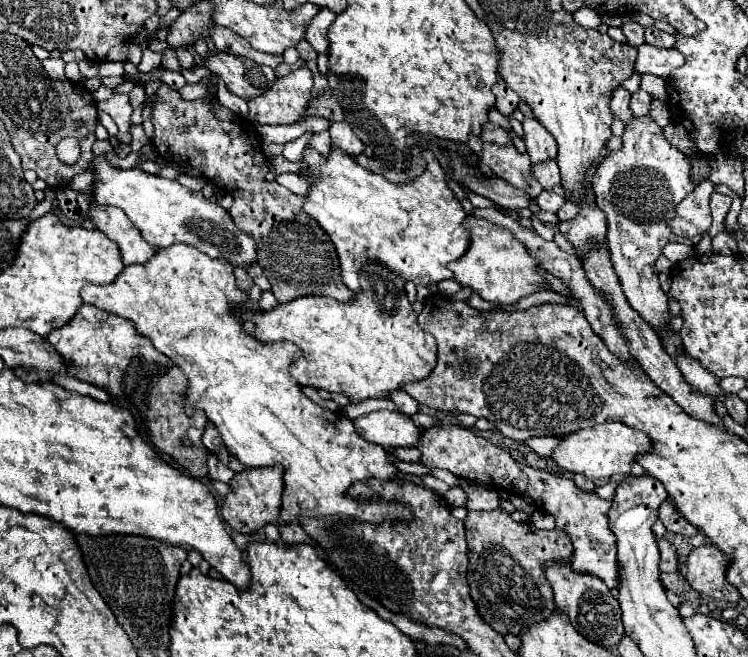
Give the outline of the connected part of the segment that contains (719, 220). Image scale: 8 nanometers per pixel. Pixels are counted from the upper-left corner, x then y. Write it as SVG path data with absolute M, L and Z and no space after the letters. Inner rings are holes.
M714 192L712 200L710 200L710 208L712 208L712 226L708 230L710 236L716 236L718 232L724 232L724 218L730 210L732 204L732 196L730 194L722 194L722 192Z

